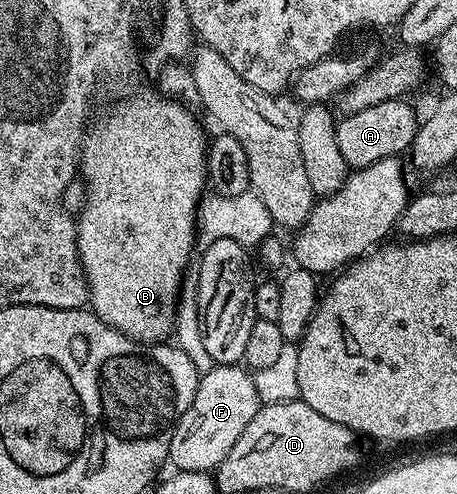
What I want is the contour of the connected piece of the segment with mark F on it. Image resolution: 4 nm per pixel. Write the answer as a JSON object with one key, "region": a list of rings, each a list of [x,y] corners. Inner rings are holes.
{"region":[[[218,365],[206,370],[197,382],[191,407],[174,422],[169,461],[179,471],[212,472],[227,457],[235,440],[255,417],[261,406],[252,374],[242,366]]]}

